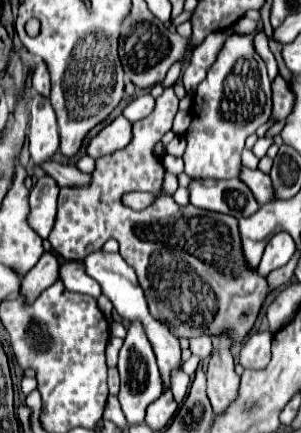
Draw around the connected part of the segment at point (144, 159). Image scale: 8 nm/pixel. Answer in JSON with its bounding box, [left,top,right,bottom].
[49,88,269,342]

